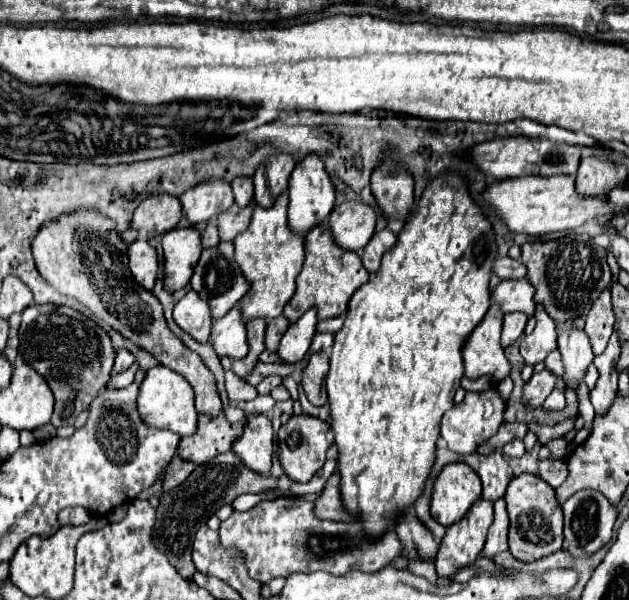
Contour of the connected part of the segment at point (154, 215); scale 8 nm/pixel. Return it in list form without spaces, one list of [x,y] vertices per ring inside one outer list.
[[[153,194],[145,198],[133,212],[131,228],[149,230],[151,234],[167,232],[181,220],[181,202],[171,194]]]

